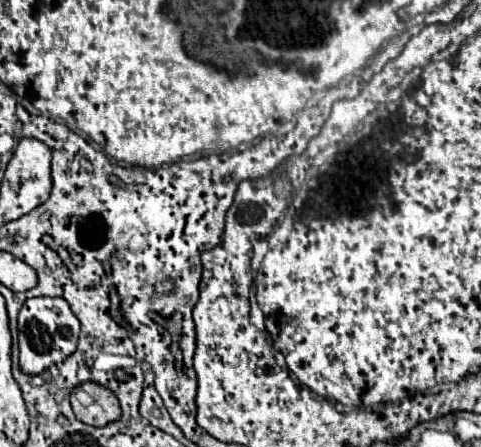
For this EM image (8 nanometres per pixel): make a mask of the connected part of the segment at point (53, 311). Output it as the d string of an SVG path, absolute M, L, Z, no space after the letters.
M32 297L28 299L18 315L20 329L20 367L24 373L40 373L50 365L66 359L76 351L80 333L80 321L72 313L70 305L62 297Z

